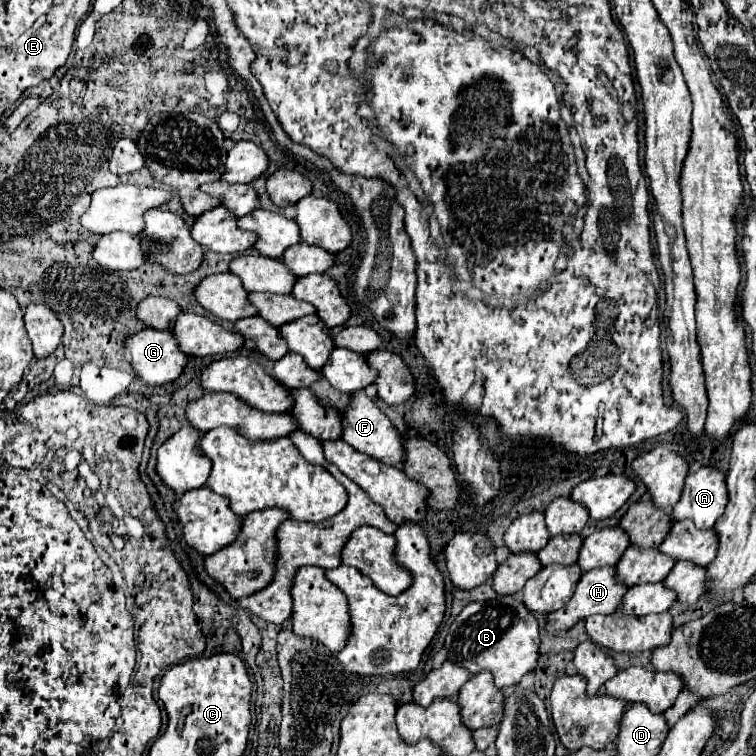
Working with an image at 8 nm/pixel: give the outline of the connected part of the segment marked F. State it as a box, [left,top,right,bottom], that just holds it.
[342,391,404,467]

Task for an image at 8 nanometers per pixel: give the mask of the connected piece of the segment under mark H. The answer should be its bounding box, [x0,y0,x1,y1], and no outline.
[546,567,628,635]

